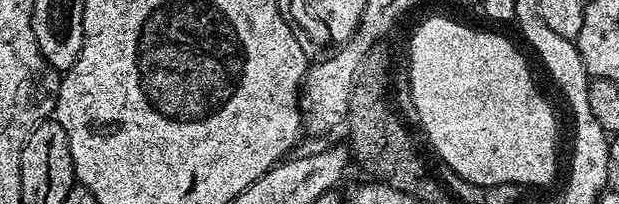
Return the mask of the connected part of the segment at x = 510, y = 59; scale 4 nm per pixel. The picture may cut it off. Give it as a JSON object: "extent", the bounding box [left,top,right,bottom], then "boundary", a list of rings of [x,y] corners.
{"extent":[409,18,559,188],"boundary":[[[451,18],[425,19],[416,28],[415,35],[411,38],[411,94],[409,90],[409,102],[413,107],[413,114],[418,125],[421,130],[421,125],[423,125],[423,130],[427,133],[432,148],[439,153],[440,160],[444,162],[442,165],[446,169],[457,172],[457,176],[461,176],[473,184],[488,186],[489,184],[509,184],[511,182],[520,188],[547,186],[554,180],[555,173],[559,170],[559,122],[555,119],[555,110],[547,103],[546,96],[539,91],[539,86],[535,83],[535,78],[531,75],[526,60],[519,55],[518,48],[509,39],[502,38],[499,34],[490,34],[487,30],[474,30],[473,27],[466,26],[463,22],[454,22]]]}

